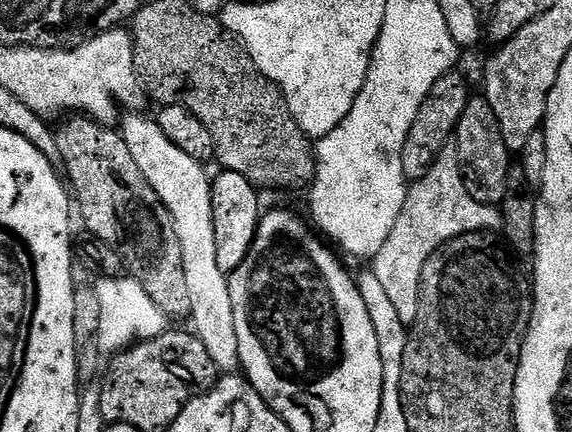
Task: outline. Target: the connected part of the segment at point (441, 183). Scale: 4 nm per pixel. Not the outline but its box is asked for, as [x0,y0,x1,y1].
[371,152,501,327]

